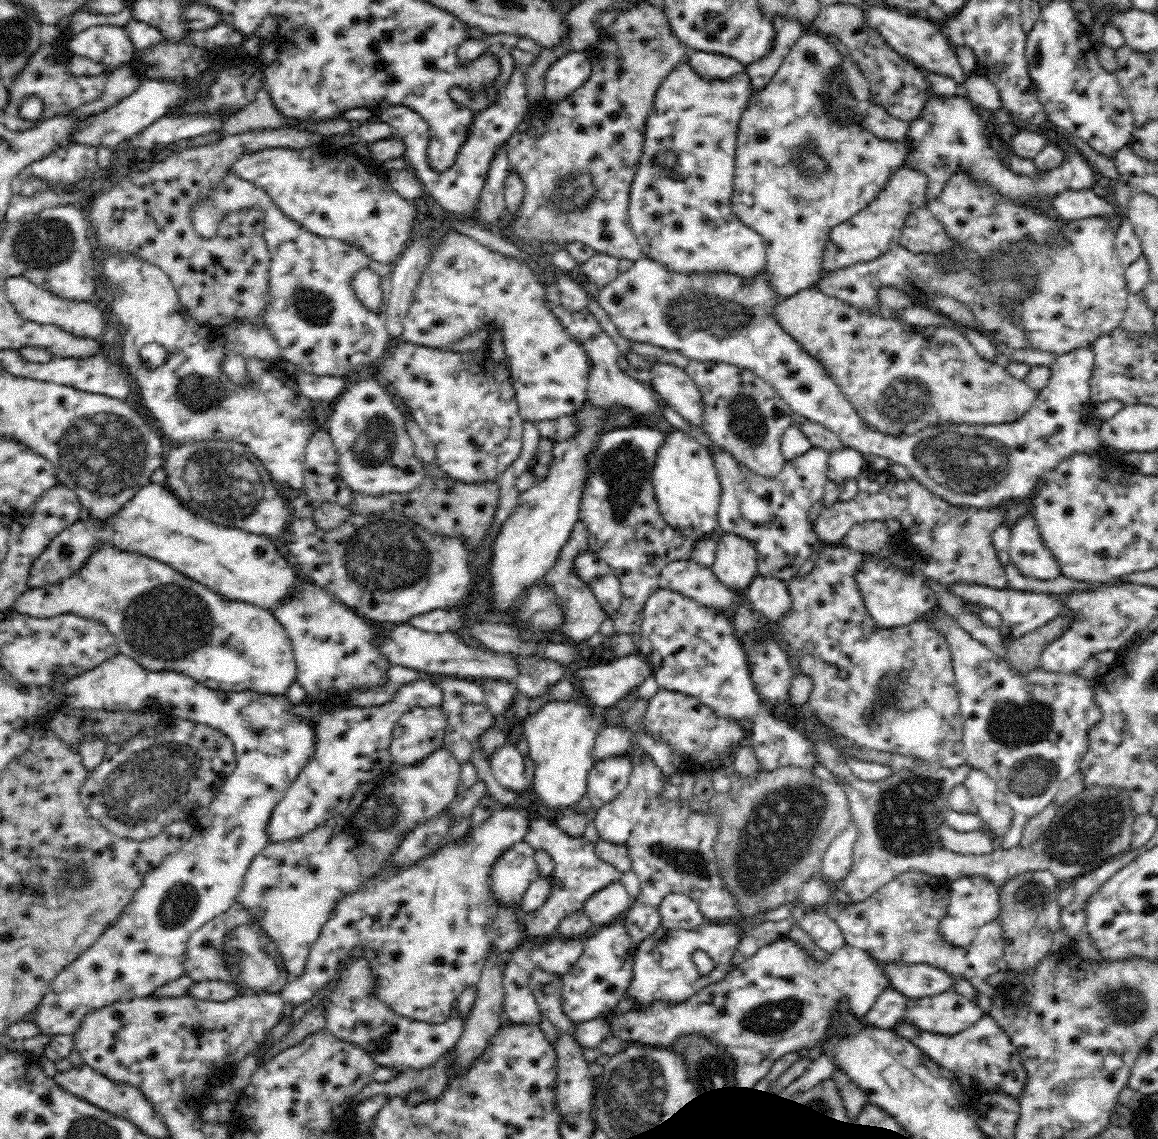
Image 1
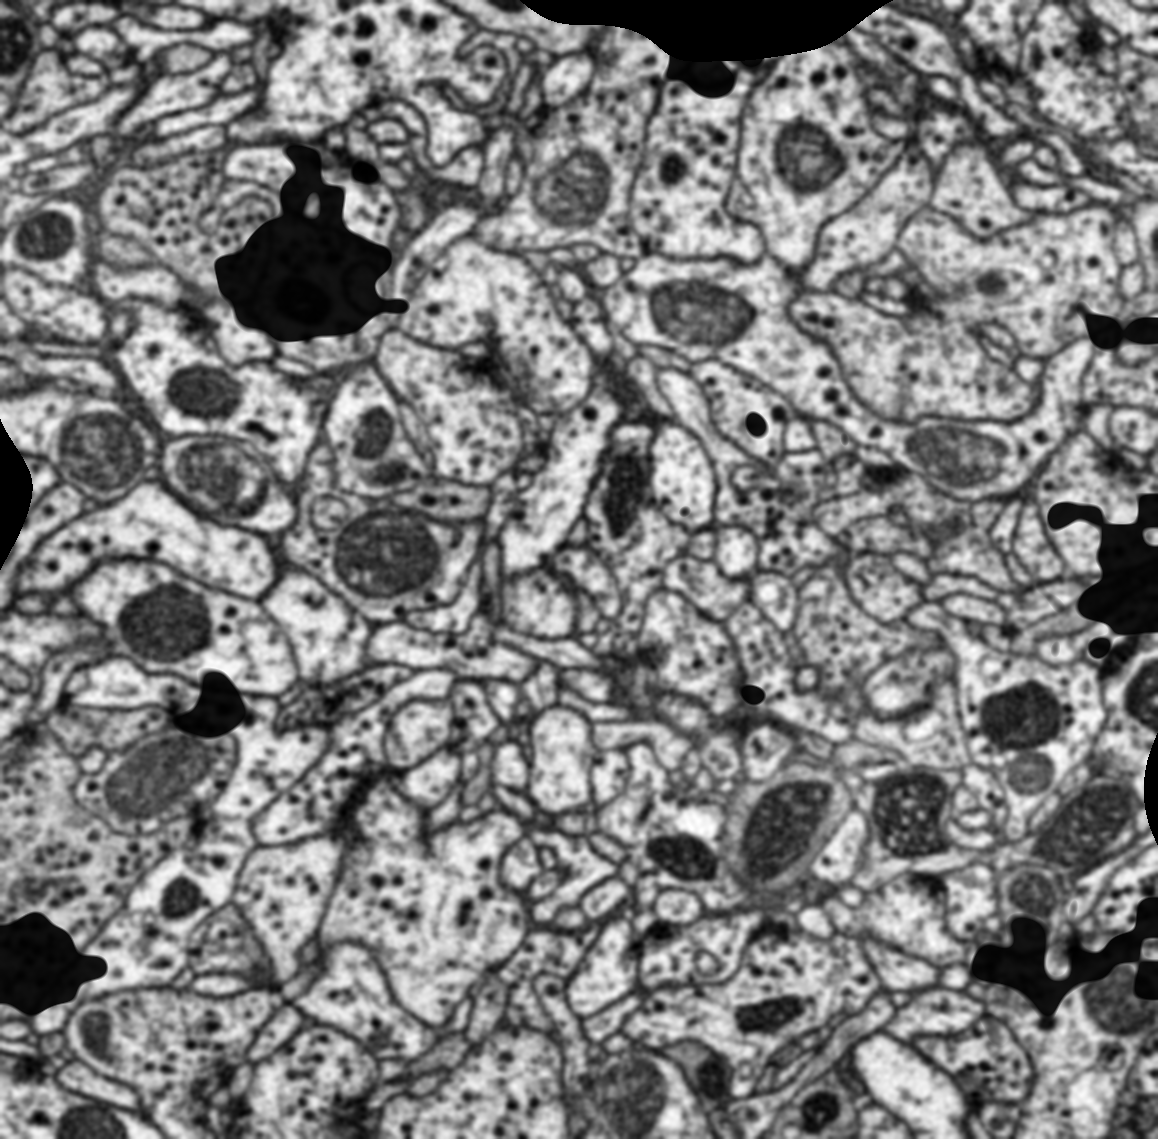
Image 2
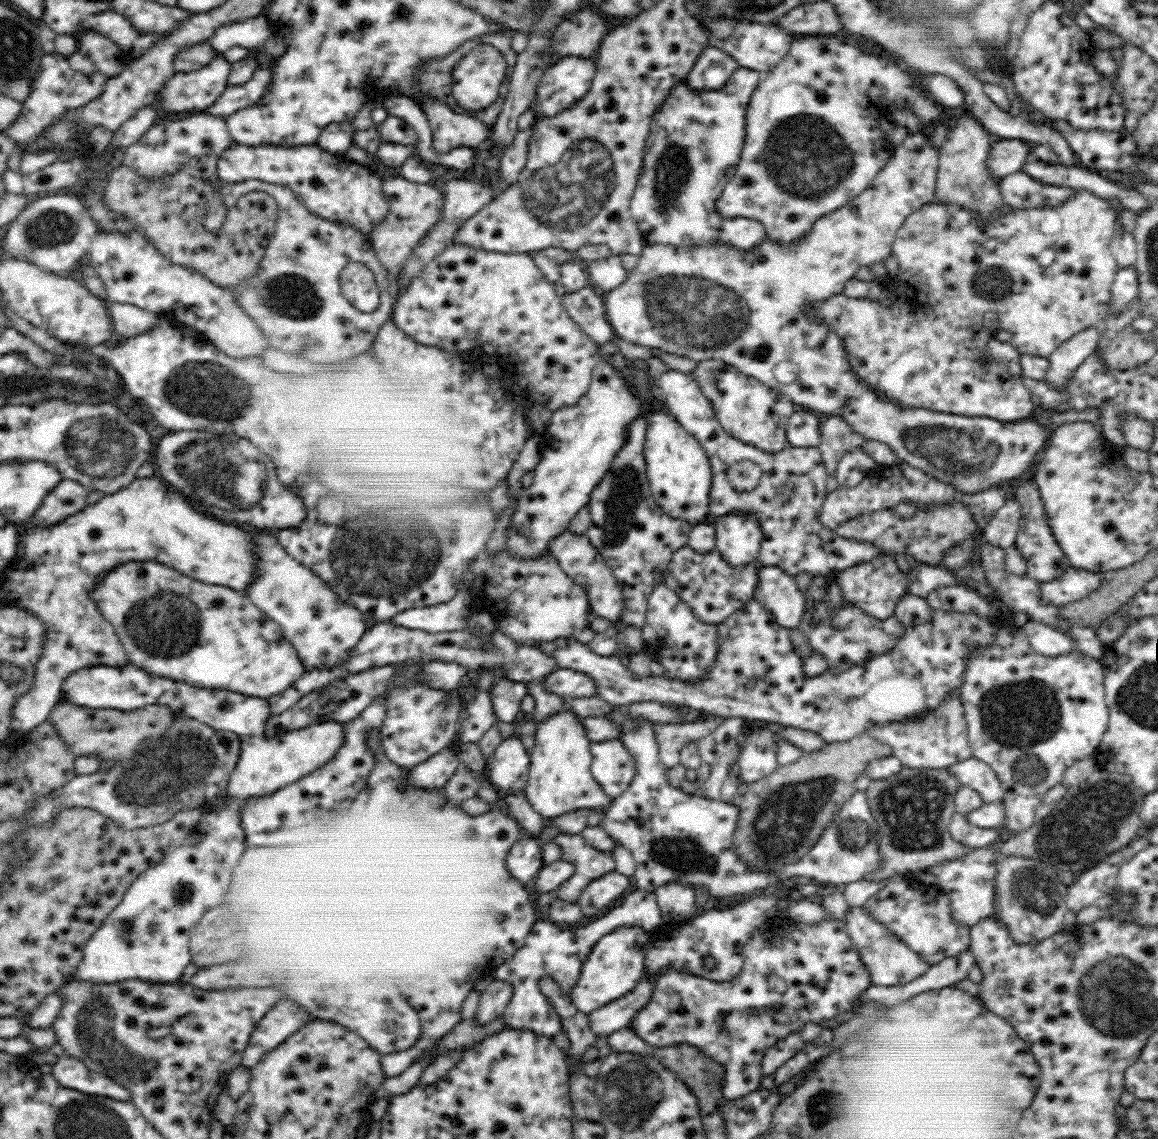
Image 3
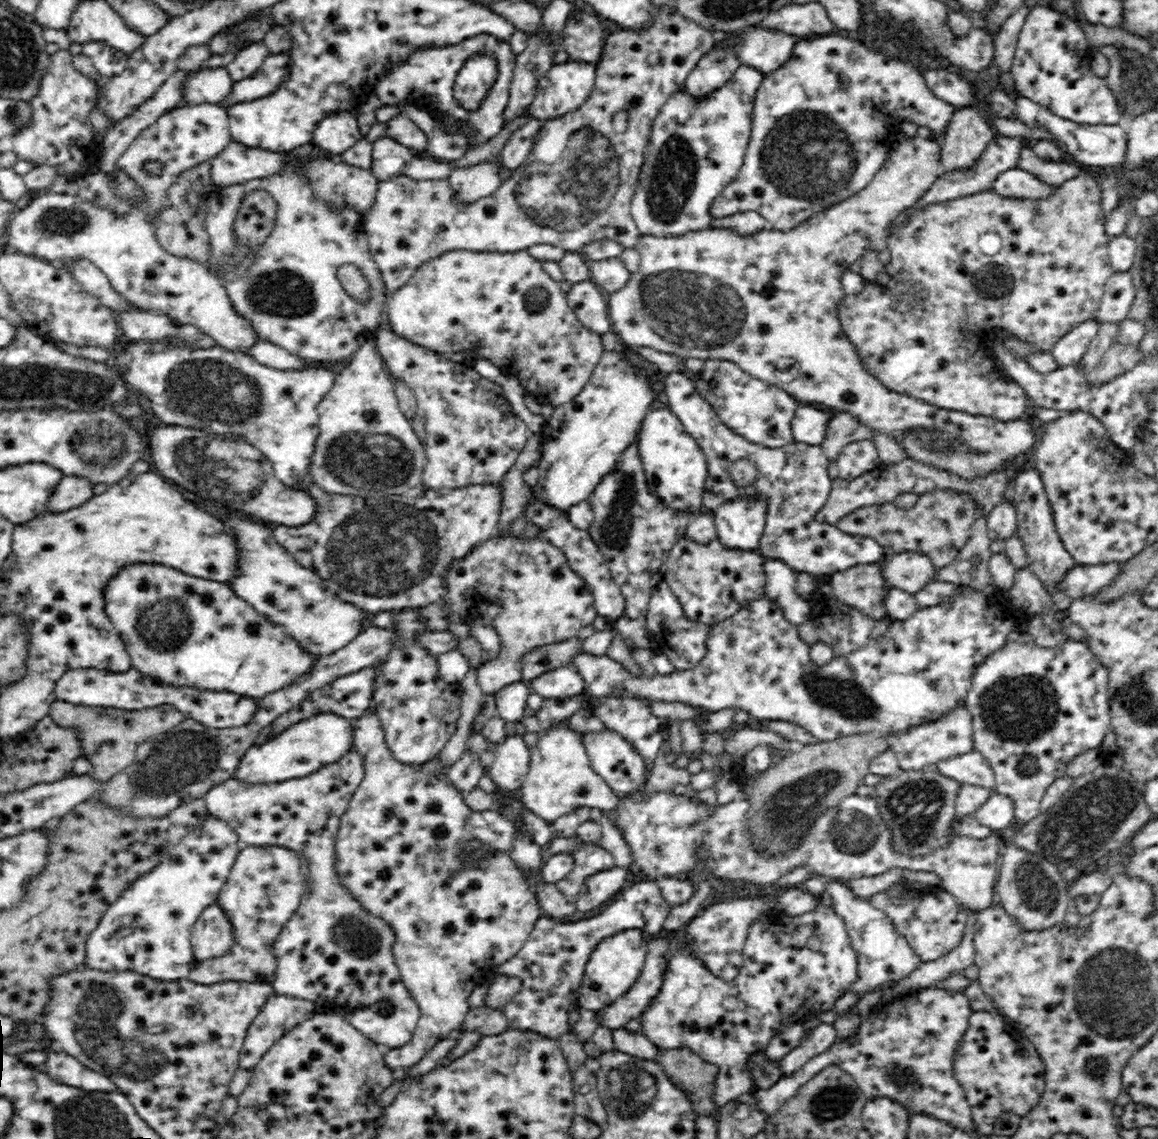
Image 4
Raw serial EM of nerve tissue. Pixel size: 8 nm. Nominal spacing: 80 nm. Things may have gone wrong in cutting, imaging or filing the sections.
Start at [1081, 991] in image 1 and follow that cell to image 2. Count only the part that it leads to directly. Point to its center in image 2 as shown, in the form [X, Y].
[1065, 1006]

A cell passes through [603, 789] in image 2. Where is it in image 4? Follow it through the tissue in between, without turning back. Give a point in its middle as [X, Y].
[611, 756]

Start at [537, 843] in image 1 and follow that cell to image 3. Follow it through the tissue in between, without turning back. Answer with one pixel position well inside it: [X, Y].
[589, 864]

